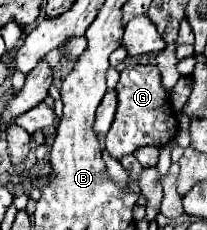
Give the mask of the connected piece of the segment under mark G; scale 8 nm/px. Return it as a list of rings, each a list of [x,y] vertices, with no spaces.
[[[137,64],[123,68],[117,84],[117,100],[117,114],[105,142],[105,150],[111,154],[111,158],[119,160],[127,154],[133,154],[141,146],[165,146],[175,138],[177,118],[167,98],[167,92],[161,86],[157,66]]]

